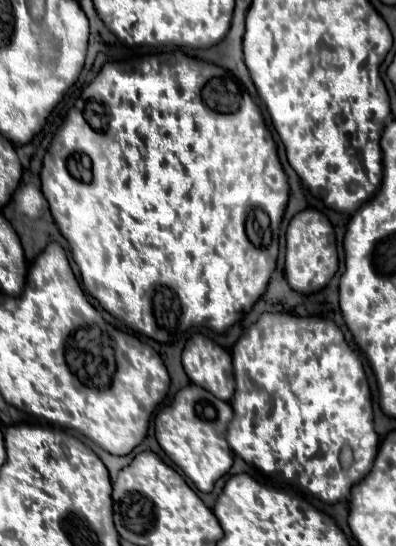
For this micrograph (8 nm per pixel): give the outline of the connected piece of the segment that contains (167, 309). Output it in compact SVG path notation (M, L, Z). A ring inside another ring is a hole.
M180 50L168 52L168 54L154 54L154 56L148 56L142 60L134 60L134 62L106 62L100 68L100 72L96 74L96 78L102 84L102 88L98 88L98 90L104 96L104 104L108 104L108 110L110 110L110 130L94 130L84 120L82 112L78 108L72 108L68 112L68 116L64 118L64 122L60 124L58 132L54 134L54 138L52 138L52 142L44 154L44 160L42 160L41 190L50 204L50 212L54 216L56 226L60 228L62 236L70 244L72 258L80 268L82 282L84 282L86 290L100 302L100 306L104 310L108 310L112 316L122 320L134 332L140 332L140 334L154 338L162 344L182 338L184 330L188 330L192 326L208 326L214 332L226 332L228 326L238 322L242 318L242 314L254 306L254 302L264 294L266 284L270 280L270 274L276 266L278 242L274 240L268 248L254 248L254 244L244 234L244 218L246 218L246 212L250 208L262 208L270 216L272 232L278 232L279 238L280 224L286 202L288 202L288 192L290 192L286 174L284 174L282 164L278 160L278 154L276 154L274 138L268 132L268 128L264 126L258 106L252 100L246 100L242 104L244 96L250 98L250 94L242 94L238 80L228 70L224 76L214 76L206 82L206 68L216 68L216 66L212 66L210 62L192 58ZM74 152L84 152L92 158L92 172L94 172L92 182L86 184L86 182L80 182L80 180L70 176L67 164Z

